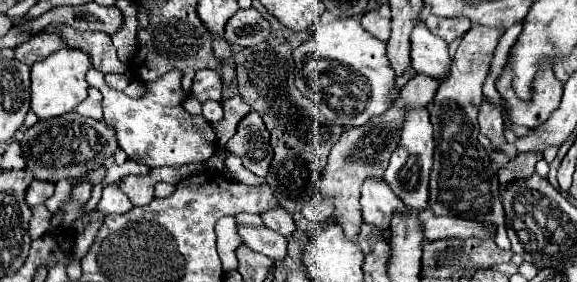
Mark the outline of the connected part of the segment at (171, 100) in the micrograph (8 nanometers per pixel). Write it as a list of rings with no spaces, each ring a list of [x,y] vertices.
[[[90,67],[86,73],[88,85],[94,85],[104,95],[104,117],[106,123],[116,123],[116,137],[120,147],[126,151],[128,159],[154,167],[178,167],[182,163],[198,163],[206,161],[214,155],[214,131],[212,125],[202,115],[190,115],[182,103],[186,99],[186,93],[180,85],[182,73],[180,69],[172,69],[164,73],[156,81],[148,81],[146,93],[138,99],[130,99],[122,91],[114,91],[104,83],[104,75]]]

